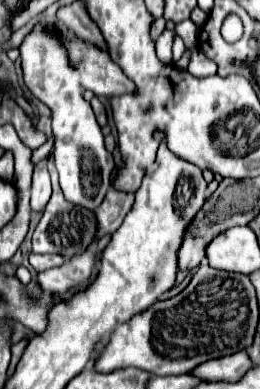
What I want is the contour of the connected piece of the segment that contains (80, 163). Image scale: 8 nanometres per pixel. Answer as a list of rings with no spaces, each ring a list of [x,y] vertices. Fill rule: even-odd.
[[[42,20],[24,36],[20,44],[20,60],[24,72],[24,84],[34,98],[44,102],[52,110],[52,134],[54,134],[54,164],[60,174],[60,188],[66,200],[82,204],[86,208],[98,208],[110,188],[110,174],[114,170],[114,156],[104,146],[104,134],[96,120],[96,114],[88,100],[84,100],[84,88],[80,84],[82,70],[76,68],[64,48],[62,30],[68,30],[60,22]]]

